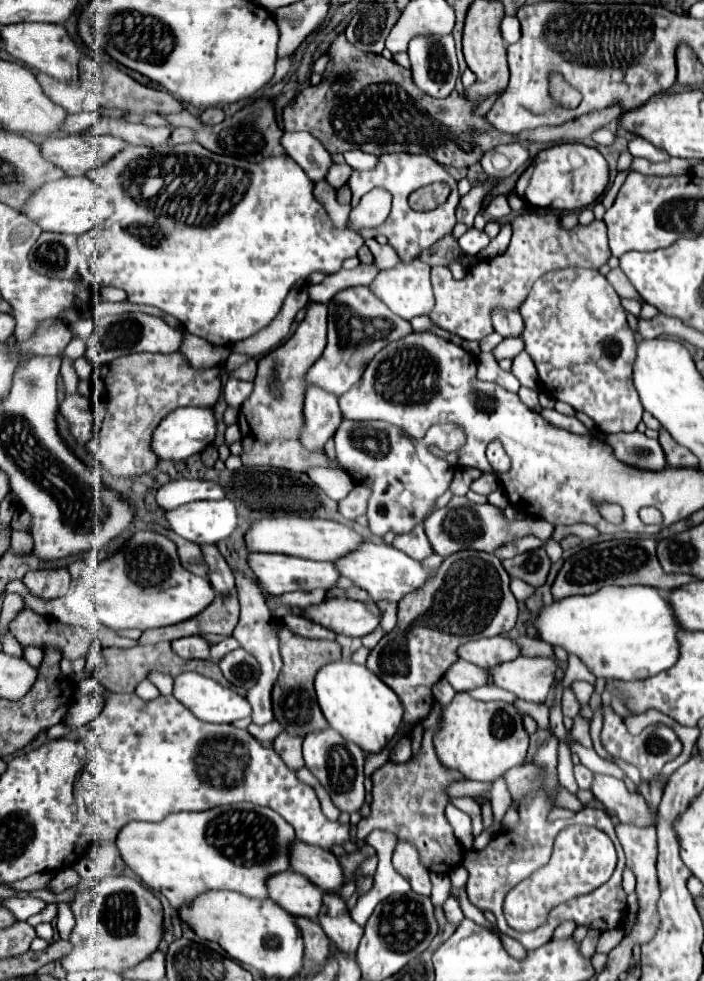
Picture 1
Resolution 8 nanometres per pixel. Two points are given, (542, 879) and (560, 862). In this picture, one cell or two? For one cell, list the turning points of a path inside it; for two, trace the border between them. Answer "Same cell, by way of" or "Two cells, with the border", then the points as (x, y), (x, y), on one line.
Same cell, by way of (551, 870)

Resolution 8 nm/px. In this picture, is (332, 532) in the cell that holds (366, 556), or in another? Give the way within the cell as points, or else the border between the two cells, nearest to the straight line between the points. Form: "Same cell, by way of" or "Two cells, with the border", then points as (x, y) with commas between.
Two cells, with the border (333, 562), (336, 560), (340, 560), (341, 557), (348, 555), (350, 552), (353, 552), (354, 550), (357, 550), (360, 544), (362, 544), (366, 538)

